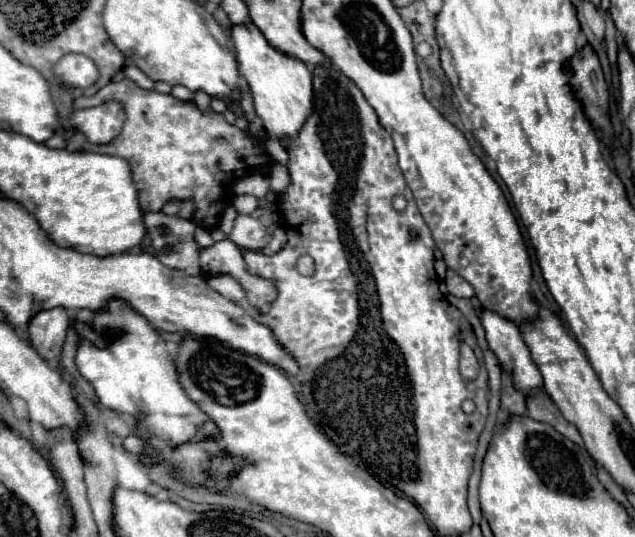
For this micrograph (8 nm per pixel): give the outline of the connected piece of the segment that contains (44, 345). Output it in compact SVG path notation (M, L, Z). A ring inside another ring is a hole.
M56 307L50 311L38 313L30 321L30 325L28 325L30 343L42 359L52 361L52 363L60 359L68 325L70 325L70 319L68 319L64 307Z

